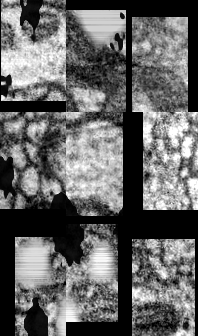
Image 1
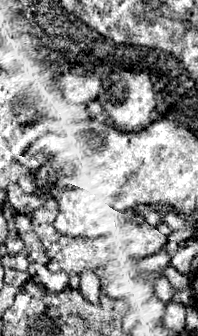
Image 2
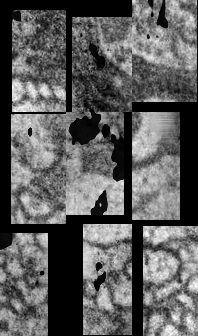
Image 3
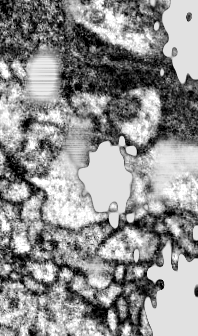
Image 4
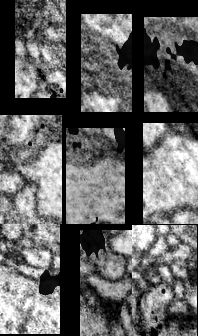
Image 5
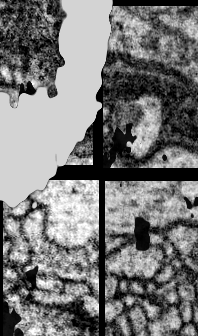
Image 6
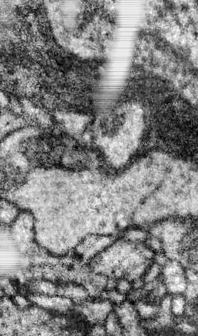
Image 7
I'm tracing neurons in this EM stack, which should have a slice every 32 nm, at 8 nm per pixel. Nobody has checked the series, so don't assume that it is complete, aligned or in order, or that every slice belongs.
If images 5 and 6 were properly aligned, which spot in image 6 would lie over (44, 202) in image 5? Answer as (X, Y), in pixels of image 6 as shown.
(53, 223)

